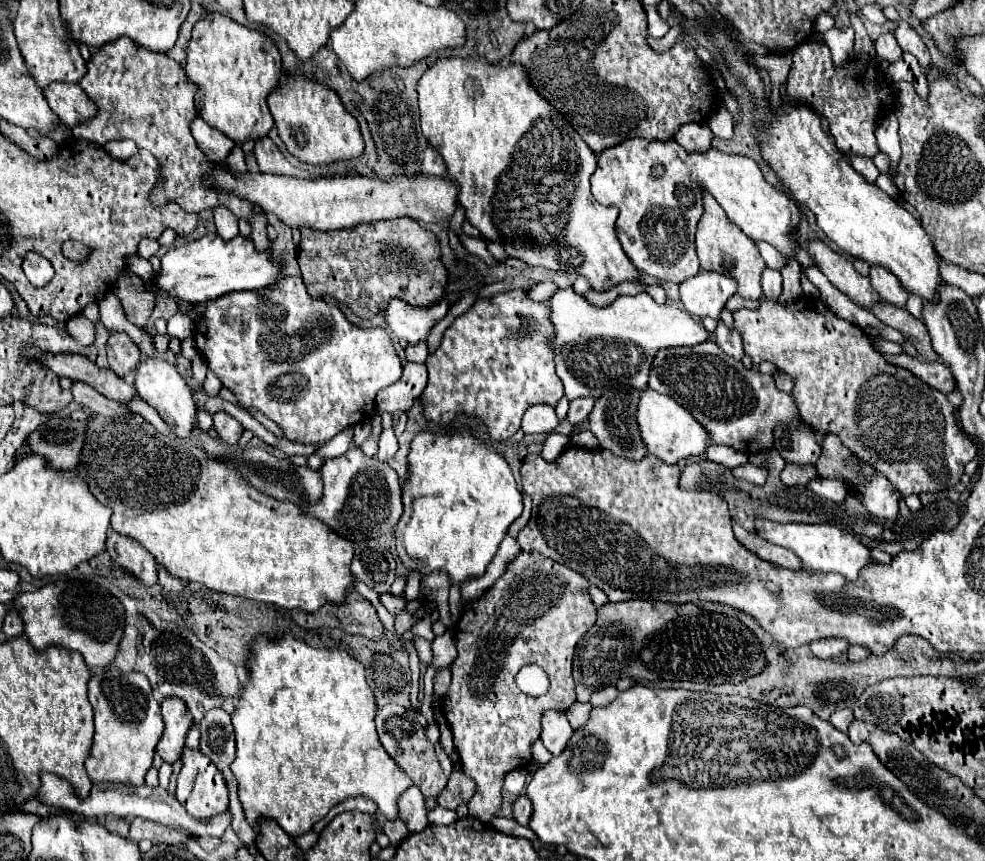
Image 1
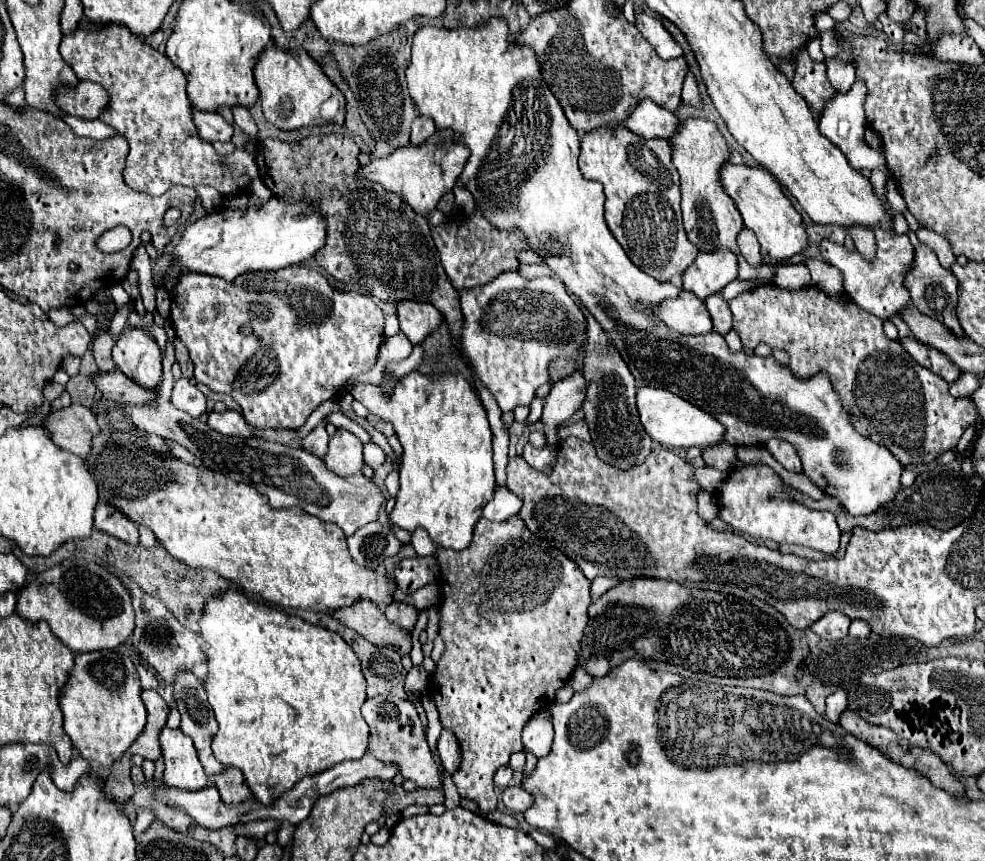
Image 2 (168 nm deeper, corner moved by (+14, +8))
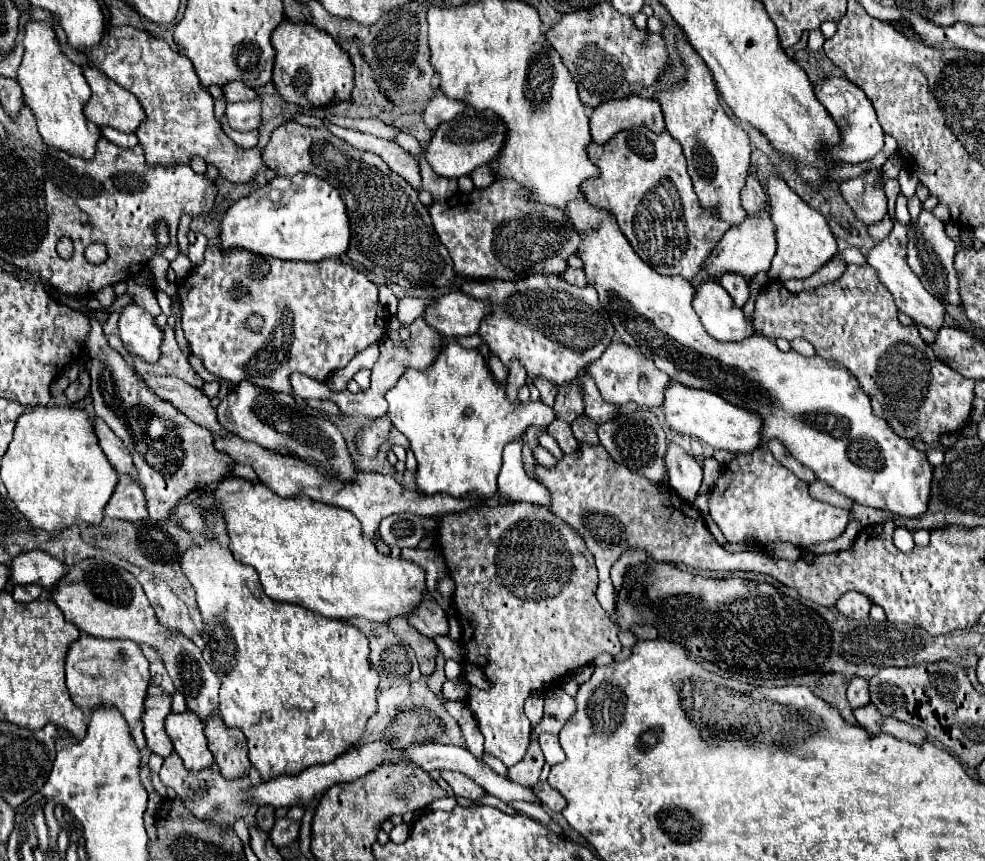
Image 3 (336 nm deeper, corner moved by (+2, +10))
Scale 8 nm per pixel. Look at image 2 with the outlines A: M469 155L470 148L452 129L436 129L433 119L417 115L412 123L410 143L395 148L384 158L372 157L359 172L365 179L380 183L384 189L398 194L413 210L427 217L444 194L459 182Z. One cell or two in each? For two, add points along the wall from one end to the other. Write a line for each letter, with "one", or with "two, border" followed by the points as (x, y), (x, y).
A: two, border (435, 128), (434, 132), (421, 143), (409, 143)

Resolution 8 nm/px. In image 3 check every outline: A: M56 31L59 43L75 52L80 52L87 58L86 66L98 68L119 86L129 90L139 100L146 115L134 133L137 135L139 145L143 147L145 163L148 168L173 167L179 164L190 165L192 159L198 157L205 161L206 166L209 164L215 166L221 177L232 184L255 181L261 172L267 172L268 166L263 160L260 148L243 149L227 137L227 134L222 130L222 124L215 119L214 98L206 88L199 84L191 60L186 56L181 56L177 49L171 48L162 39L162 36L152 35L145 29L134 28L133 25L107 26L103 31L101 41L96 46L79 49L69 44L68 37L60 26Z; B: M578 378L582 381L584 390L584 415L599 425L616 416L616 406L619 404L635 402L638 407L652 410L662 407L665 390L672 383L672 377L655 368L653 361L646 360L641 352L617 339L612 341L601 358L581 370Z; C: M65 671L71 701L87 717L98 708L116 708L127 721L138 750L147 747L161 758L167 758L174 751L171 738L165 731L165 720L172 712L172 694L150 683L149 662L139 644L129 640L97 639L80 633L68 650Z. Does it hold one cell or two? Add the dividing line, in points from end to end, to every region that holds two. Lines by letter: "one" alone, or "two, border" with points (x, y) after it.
A: one
B: two, border (585, 369), (584, 371), (594, 381), (599, 395), (608, 403), (616, 405)
C: two, border (150, 683), (146, 690), (144, 711), (141, 716), (142, 732), (146, 746)

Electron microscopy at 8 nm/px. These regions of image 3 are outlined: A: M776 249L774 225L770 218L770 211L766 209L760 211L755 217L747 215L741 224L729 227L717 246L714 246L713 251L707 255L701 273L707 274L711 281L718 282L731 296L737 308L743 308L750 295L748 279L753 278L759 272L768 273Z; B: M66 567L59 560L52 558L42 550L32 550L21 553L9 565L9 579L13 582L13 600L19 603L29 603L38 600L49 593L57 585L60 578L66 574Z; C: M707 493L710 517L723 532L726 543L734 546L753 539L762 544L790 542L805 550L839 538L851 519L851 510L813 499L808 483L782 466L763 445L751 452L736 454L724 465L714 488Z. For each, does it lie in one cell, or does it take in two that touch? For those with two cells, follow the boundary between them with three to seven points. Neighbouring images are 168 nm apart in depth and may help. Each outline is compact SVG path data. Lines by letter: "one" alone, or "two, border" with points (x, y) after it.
A: two, border (747, 279), (739, 273), (726, 272), (718, 281)
B: two, border (14, 586), (34, 582), (45, 592)
C: one

